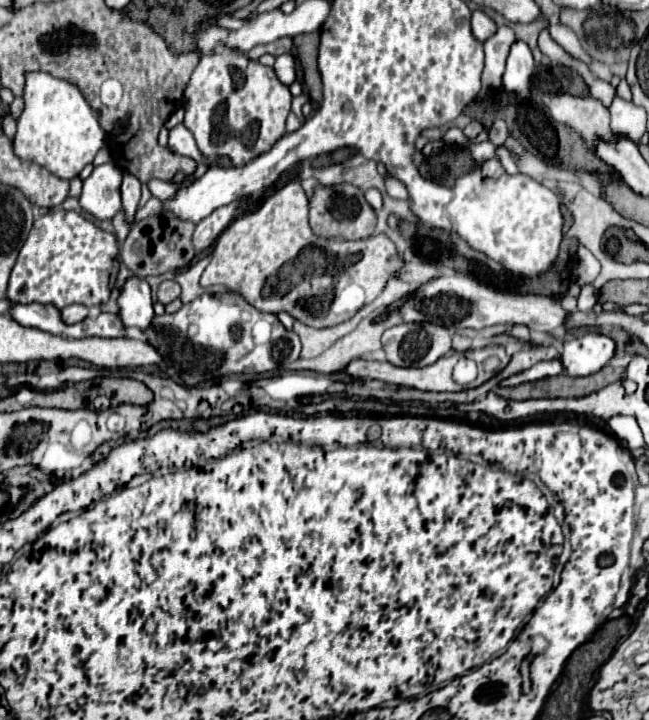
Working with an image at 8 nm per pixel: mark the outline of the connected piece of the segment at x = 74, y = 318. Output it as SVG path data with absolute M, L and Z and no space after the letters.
M73 304L73 306L65 306L63 310L59 310L61 312L61 320L65 322L65 324L77 324L77 322L81 322L85 316L87 316L87 306L77 306L77 304Z

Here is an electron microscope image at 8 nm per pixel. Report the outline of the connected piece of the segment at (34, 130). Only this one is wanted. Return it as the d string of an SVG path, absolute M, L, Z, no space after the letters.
M29 72L23 100L25 100L25 110L23 110L21 118L17 120L17 134L15 134L15 154L21 160L35 162L59 178L71 180L71 178L79 176L79 172L87 164L93 162L95 154L103 146L109 144L109 132L97 122L97 118L99 118L97 110L93 110L87 104L87 100L83 98L81 90L75 84L61 80L61 78L53 78L47 72Z

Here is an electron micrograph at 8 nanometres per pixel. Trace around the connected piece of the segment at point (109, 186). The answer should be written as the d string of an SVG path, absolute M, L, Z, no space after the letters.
M115 162L95 166L93 174L83 182L81 208L97 220L113 220L121 210L121 178L123 170Z

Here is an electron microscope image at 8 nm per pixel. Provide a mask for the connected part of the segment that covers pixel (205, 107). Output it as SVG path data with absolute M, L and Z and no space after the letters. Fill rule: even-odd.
M209 54L209 58L201 58L195 68L195 84L187 84L183 92L183 108L185 120L183 124L195 136L197 148L209 158L229 156L233 166L245 166L255 160L263 152L271 150L273 144L285 134L285 120L291 112L291 92L285 84L281 84L275 76L275 70L263 66L255 60L247 60L245 54ZM249 132L249 146L241 140Z

